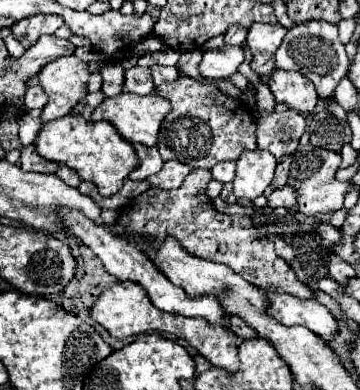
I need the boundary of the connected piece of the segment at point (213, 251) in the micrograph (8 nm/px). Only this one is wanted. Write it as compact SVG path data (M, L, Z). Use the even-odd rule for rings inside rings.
M194 169L178 189L166 191L166 189L150 187L148 191L134 197L122 209L118 223L124 225L126 231L136 237L162 239L166 235L172 235L182 243L182 247L190 255L228 265L238 275L242 275L248 283L260 289L290 293L300 299L312 297L312 291L296 279L290 265L274 253L272 241L268 241L264 235L260 235L254 229L250 217L224 215L214 209L212 201L206 195L206 187L210 179L212 179L212 173L208 169Z

